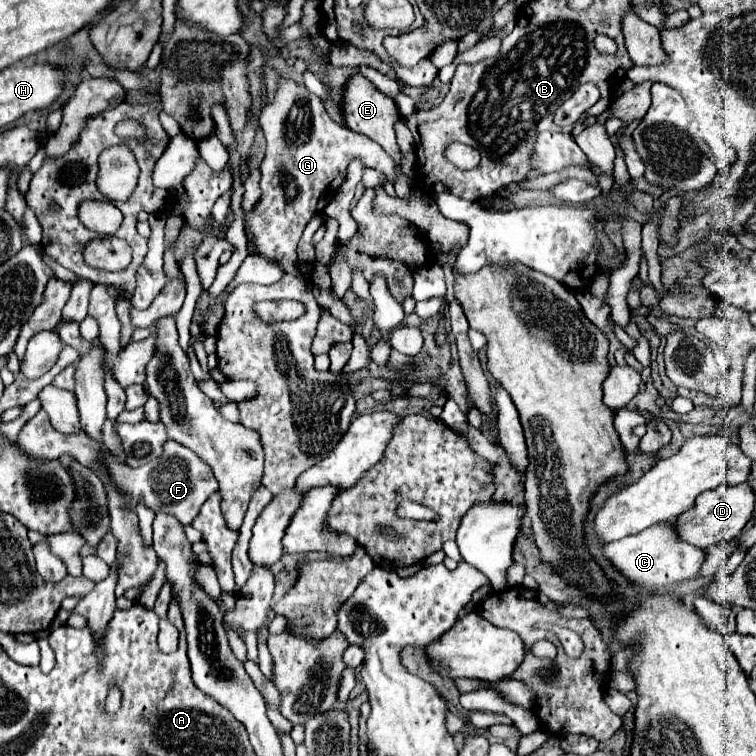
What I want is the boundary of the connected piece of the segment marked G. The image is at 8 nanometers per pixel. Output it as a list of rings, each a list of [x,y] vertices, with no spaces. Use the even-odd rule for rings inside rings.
[[[279,79],[275,99],[261,111],[259,123],[267,141],[265,159],[261,163],[263,197],[255,207],[255,213],[247,215],[255,247],[259,255],[279,261],[285,273],[302,276],[312,273],[315,287],[329,289],[331,277],[325,265],[317,261],[303,263],[297,259],[295,249],[305,225],[335,197],[337,189],[345,181],[351,159],[361,157],[365,167],[383,171],[389,181],[395,181],[397,177],[397,163],[369,137],[361,137],[361,133],[335,123],[325,111],[323,101],[309,93],[307,87],[297,85],[291,79]]]

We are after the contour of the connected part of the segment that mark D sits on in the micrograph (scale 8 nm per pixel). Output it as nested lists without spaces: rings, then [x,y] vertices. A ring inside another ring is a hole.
[[[747,483],[729,487],[729,485],[719,485],[717,489],[705,491],[695,499],[695,505],[685,511],[683,515],[673,519],[673,529],[677,537],[685,543],[695,545],[697,549],[707,549],[711,545],[717,545],[719,541],[731,541],[735,539],[745,523],[751,519],[755,505],[755,495]]]

